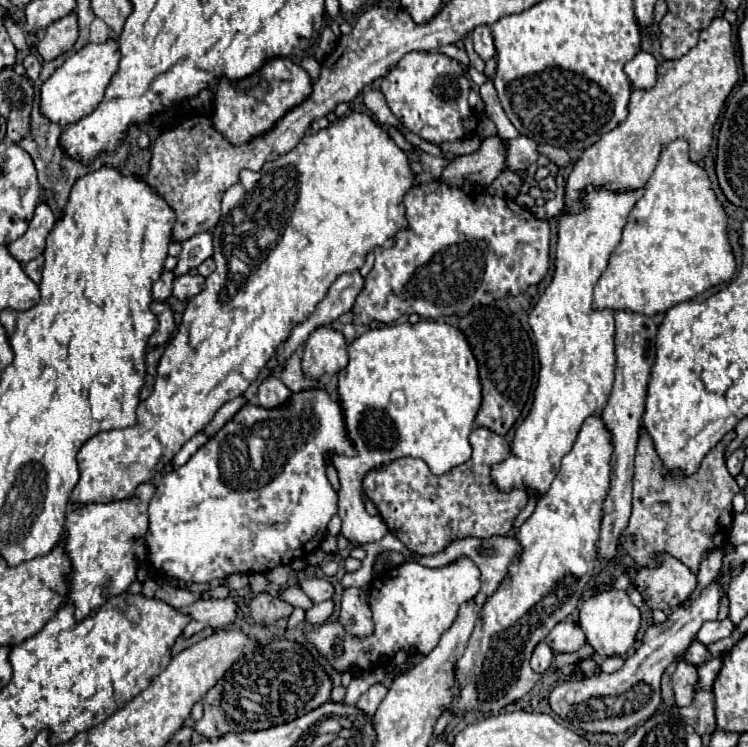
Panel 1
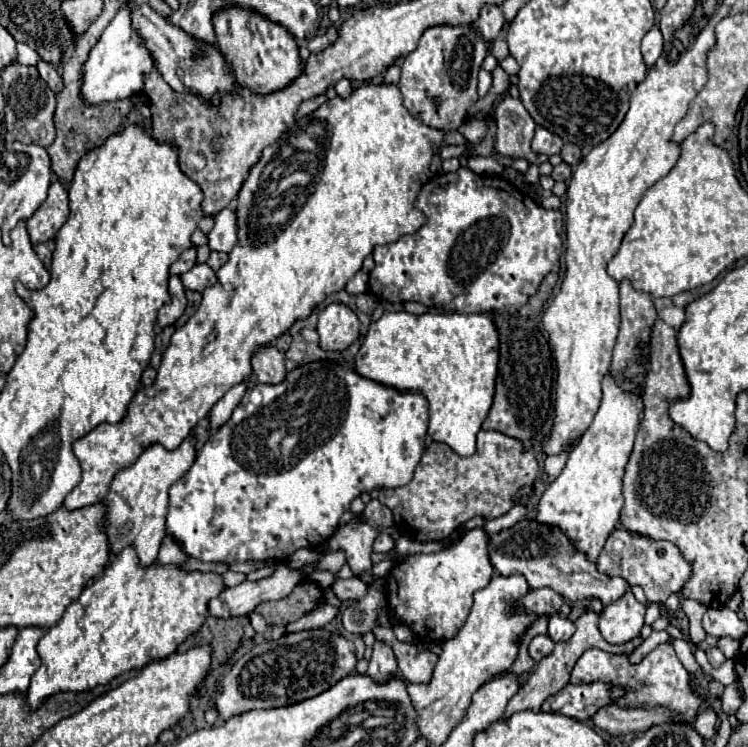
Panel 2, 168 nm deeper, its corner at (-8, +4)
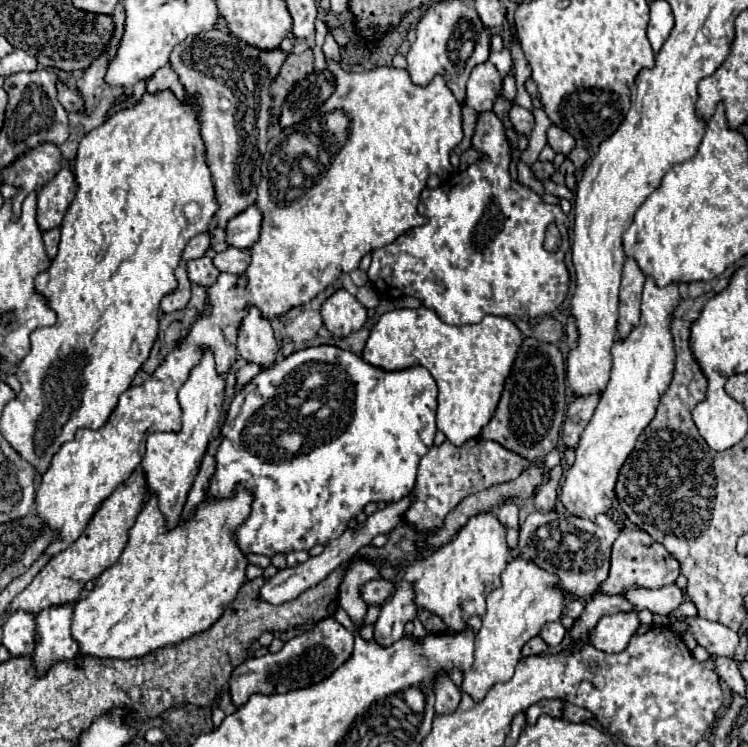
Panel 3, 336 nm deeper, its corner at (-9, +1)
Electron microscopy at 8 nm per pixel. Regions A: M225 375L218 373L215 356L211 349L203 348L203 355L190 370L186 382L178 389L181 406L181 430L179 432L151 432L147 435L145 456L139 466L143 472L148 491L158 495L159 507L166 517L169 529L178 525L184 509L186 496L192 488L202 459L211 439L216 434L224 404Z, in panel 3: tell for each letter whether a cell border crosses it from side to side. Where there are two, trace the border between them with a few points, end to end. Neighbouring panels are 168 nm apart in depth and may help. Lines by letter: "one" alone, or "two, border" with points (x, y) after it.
A: one

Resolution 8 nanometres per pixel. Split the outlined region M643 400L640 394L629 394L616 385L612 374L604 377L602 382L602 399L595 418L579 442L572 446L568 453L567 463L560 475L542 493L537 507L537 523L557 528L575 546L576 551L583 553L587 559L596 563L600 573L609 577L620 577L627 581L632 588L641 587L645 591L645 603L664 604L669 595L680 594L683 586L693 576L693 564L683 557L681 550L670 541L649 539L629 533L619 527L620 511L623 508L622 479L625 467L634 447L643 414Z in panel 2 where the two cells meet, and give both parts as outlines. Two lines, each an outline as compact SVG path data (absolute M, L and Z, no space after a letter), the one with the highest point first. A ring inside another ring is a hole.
M612 374L604 377L602 382L602 399L595 418L579 442L572 446L568 453L567 463L560 475L542 493L537 507L537 523L557 528L575 546L576 551L583 553L587 559L596 563L596 559L609 538L609 534L619 527L620 511L623 508L624 497L622 493L622 479L625 467L634 447L643 414L643 400L640 394L629 394L616 385Z
M617 527L609 534L599 558L597 569L609 577L620 577L632 588L641 587L645 591L645 603L664 604L669 595L680 594L683 586L693 576L693 564L683 557L681 550L670 541L649 539L629 533L625 528Z

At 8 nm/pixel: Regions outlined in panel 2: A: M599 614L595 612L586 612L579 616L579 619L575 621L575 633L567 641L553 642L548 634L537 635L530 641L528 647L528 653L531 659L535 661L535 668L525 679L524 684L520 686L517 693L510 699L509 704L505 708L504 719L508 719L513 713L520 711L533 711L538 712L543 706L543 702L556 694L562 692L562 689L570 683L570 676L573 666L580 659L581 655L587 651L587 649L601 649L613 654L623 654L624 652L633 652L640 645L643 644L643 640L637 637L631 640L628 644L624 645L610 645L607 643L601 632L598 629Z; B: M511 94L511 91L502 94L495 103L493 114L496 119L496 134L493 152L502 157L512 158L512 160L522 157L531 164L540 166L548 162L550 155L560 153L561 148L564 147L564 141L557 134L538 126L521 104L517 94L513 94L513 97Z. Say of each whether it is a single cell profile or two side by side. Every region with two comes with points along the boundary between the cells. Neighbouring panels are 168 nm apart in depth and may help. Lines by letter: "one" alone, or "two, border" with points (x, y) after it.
A: two, border (556, 644), (550, 653), (535, 664)
B: two, border (537, 125), (529, 143), (530, 148), (548, 157)

